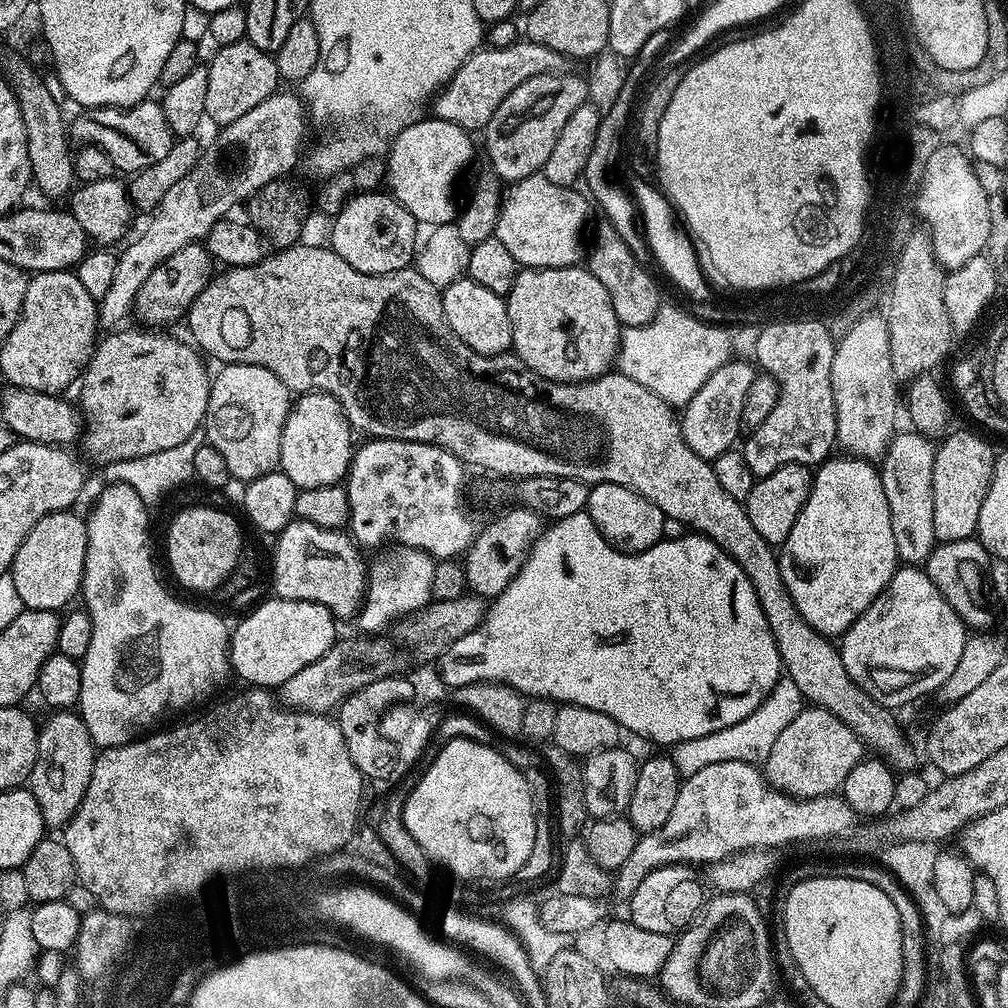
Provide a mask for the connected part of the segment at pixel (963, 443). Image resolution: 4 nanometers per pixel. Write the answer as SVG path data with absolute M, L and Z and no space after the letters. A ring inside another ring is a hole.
M952 430L939 441L934 458L934 534L939 543L976 536L978 514L982 514L982 502L986 502L995 464L991 446L972 432Z

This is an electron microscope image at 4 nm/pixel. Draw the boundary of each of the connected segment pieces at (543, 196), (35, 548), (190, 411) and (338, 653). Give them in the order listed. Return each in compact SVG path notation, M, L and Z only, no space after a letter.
M537 174L526 178L525 180L517 180L511 185L512 188L507 189L506 195L503 197L500 205L500 217L498 218L498 226L496 227L496 237L502 242L502 246L506 246L506 250L510 250L510 254L514 254L517 265L524 268L570 268L579 265L582 260L582 252L580 256L580 235L584 232L584 223L588 220L588 204L590 208L590 200L583 191L575 192L577 189L572 186L558 186L558 182L550 182L550 178L546 178L543 174Z
M75 511L52 512L32 527L30 534L18 546L10 575L18 598L25 608L50 610L59 613L67 609L72 599L77 599L84 583L84 559L88 549L88 525L85 517L75 516Z
M120 330L109 331L112 333L97 343L92 361L84 369L78 384L84 448L90 459L105 466L155 454L185 441L203 425L210 387L210 372L204 369L201 353L191 343L183 344L172 336L163 336L165 333L160 330L116 331Z
M360 638L364 640L337 639L318 662L310 662L298 674L286 678L278 689L278 700L284 708L293 712L318 712L328 714L339 709L340 704L348 696L352 696L362 686L374 682L383 676L393 675L396 668L396 652L388 640L380 638Z

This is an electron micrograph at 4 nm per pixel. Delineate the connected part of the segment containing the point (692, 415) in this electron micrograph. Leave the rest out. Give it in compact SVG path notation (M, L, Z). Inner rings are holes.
M729 359L727 364L718 366L718 370L714 370L714 374L710 374L710 378L702 382L699 390L682 408L680 429L686 446L690 446L694 454L709 462L717 460L722 453L729 451L735 445L732 443L735 442L736 435L741 435L742 402L746 402L750 382L754 382L758 374L751 363L748 365L746 361L736 359Z

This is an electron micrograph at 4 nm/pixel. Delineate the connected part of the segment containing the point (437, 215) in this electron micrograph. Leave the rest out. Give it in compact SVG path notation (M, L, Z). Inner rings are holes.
M425 118L406 126L392 141L386 153L387 187L421 225L450 224L457 219L458 204L456 208L452 201L452 187L460 171L472 160L472 140L468 136L469 129L454 122Z

